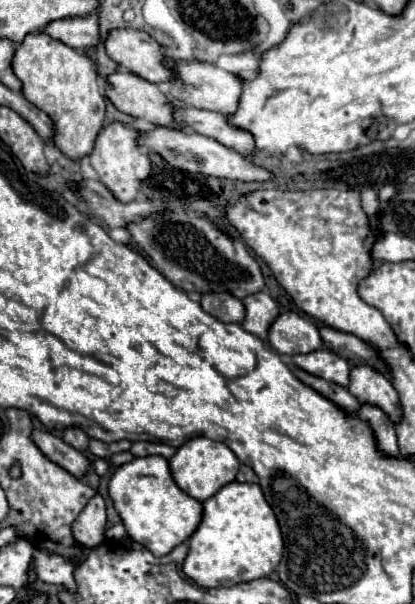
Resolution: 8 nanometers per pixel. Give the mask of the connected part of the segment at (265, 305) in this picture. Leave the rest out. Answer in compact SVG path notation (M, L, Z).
M257 292L251 294L243 300L247 316L245 322L241 324L247 332L259 336L261 340L267 342L267 332L271 328L271 324L275 322L275 318L279 316L279 306L275 300L271 300L271 296L267 292Z

